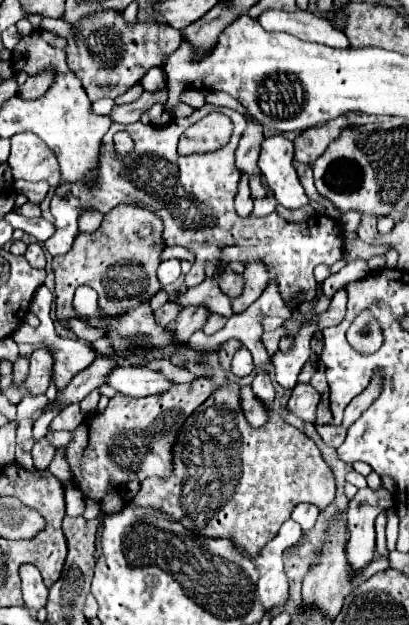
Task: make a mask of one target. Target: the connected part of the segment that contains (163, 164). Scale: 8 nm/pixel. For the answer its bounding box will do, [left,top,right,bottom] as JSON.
[43,104,343,302]

